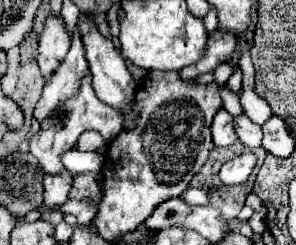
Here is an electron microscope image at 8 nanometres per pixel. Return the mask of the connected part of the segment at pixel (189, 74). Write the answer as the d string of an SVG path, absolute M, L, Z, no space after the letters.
M214 30L210 34L206 54L196 64L182 68L180 70L180 78L182 80L194 80L200 74L212 72L218 64L226 62L226 58L234 52L234 48L236 48L236 40L230 38L230 34L222 34L222 30Z

